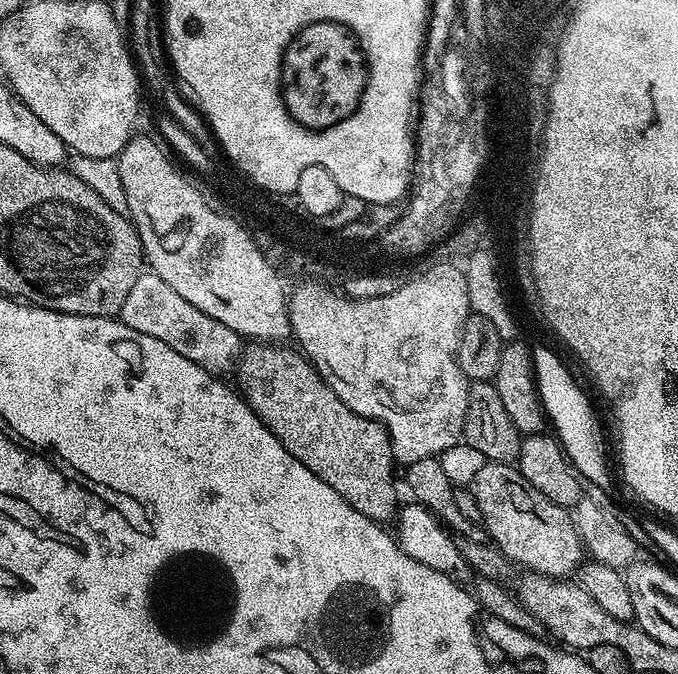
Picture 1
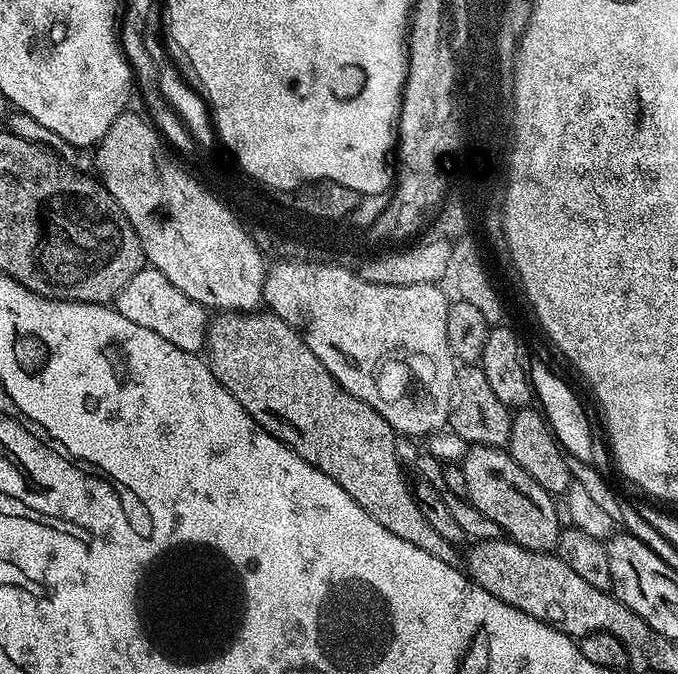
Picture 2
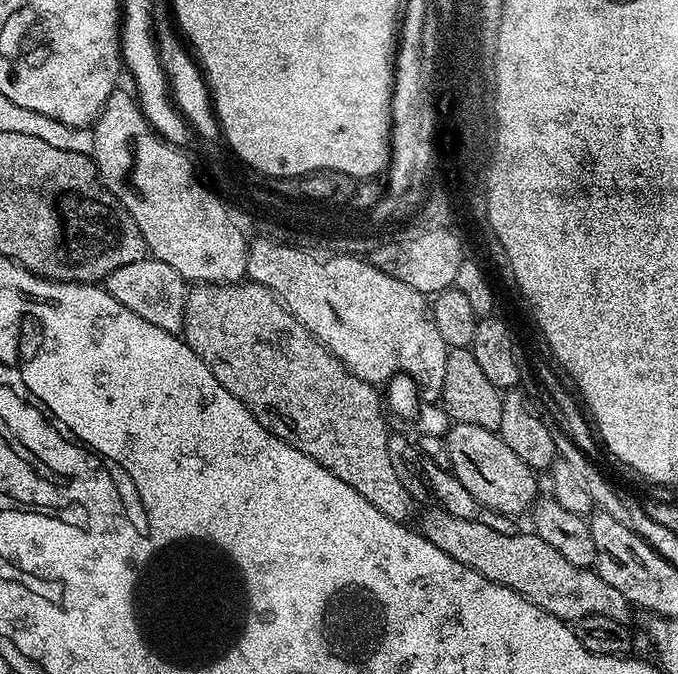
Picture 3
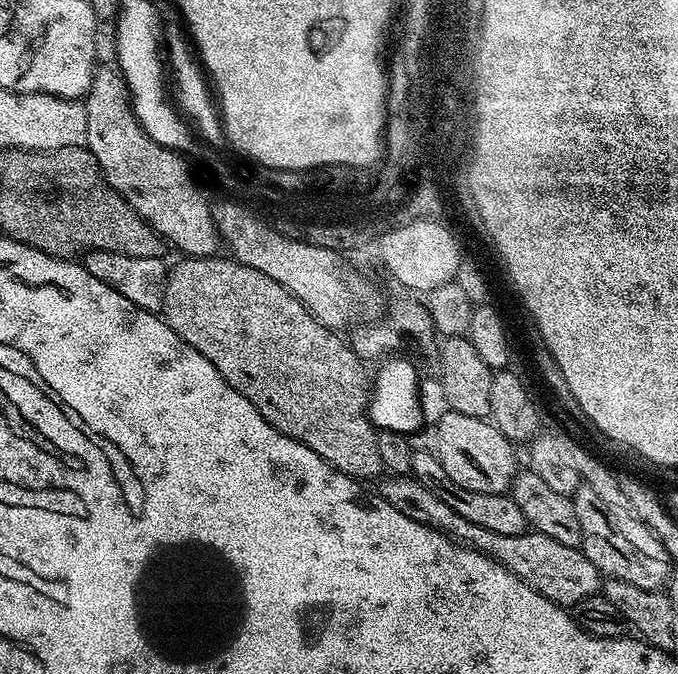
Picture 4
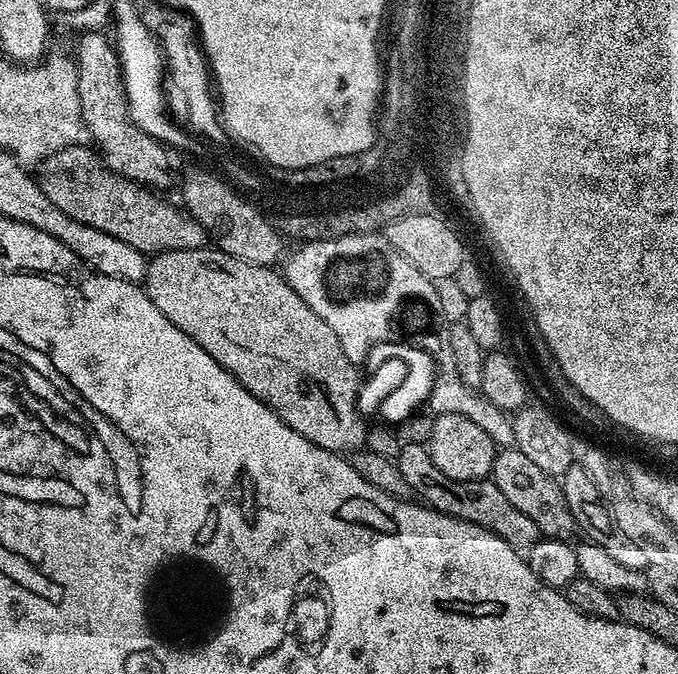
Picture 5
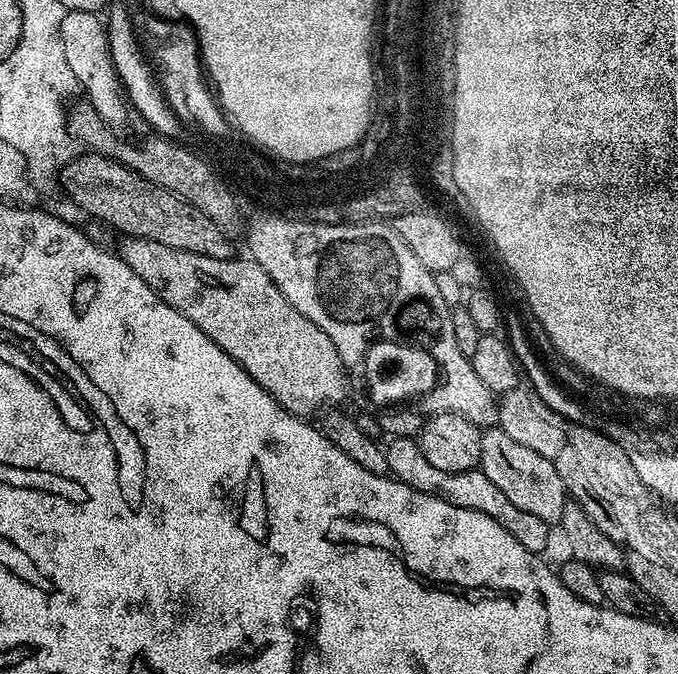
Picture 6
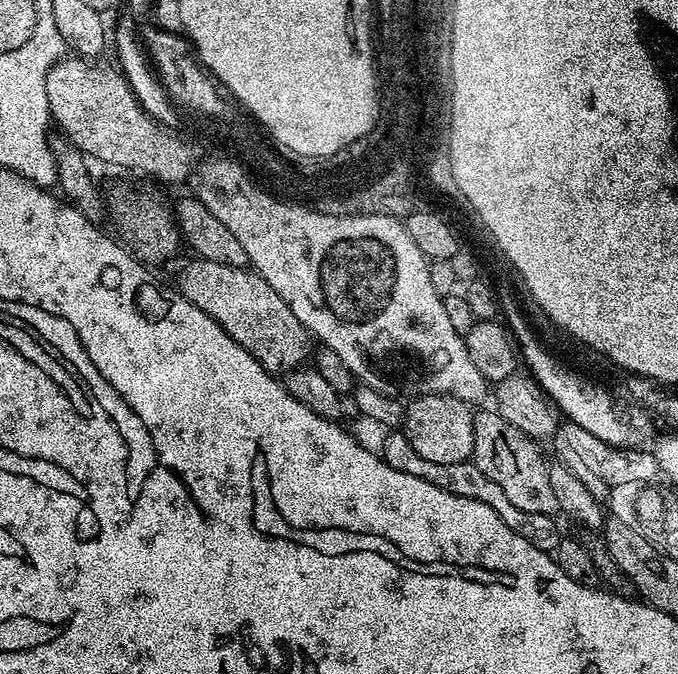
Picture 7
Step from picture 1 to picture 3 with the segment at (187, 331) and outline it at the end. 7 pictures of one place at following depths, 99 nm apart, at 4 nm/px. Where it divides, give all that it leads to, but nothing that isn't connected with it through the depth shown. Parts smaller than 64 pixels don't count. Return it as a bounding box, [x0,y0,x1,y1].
[102,258,190,333]

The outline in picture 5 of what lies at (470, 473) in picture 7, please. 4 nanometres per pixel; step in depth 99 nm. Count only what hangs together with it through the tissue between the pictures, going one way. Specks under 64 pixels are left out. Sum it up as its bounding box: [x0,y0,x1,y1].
[394,444,542,550]

